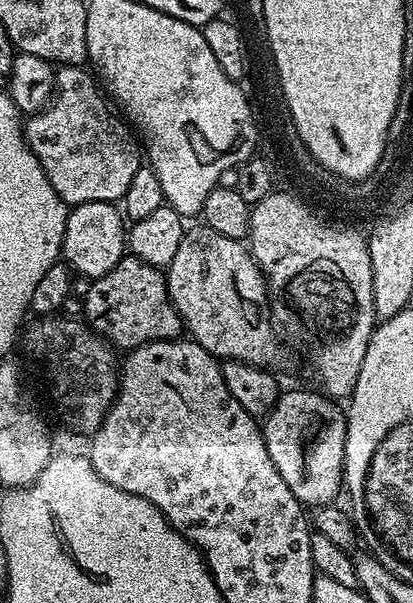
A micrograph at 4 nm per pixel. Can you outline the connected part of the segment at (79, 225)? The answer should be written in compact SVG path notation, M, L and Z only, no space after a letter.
M109 200L73 205L66 213L61 259L79 277L87 276L90 282L108 274L128 252L128 228L125 223L122 225L122 220L124 216L119 205Z

